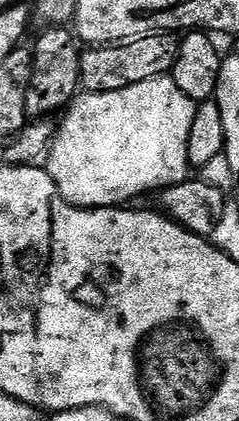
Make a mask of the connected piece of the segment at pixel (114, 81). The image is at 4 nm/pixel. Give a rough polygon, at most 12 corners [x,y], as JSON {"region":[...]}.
{"region":[[169,31],[80,54],[80,84],[109,93],[171,74]]}

